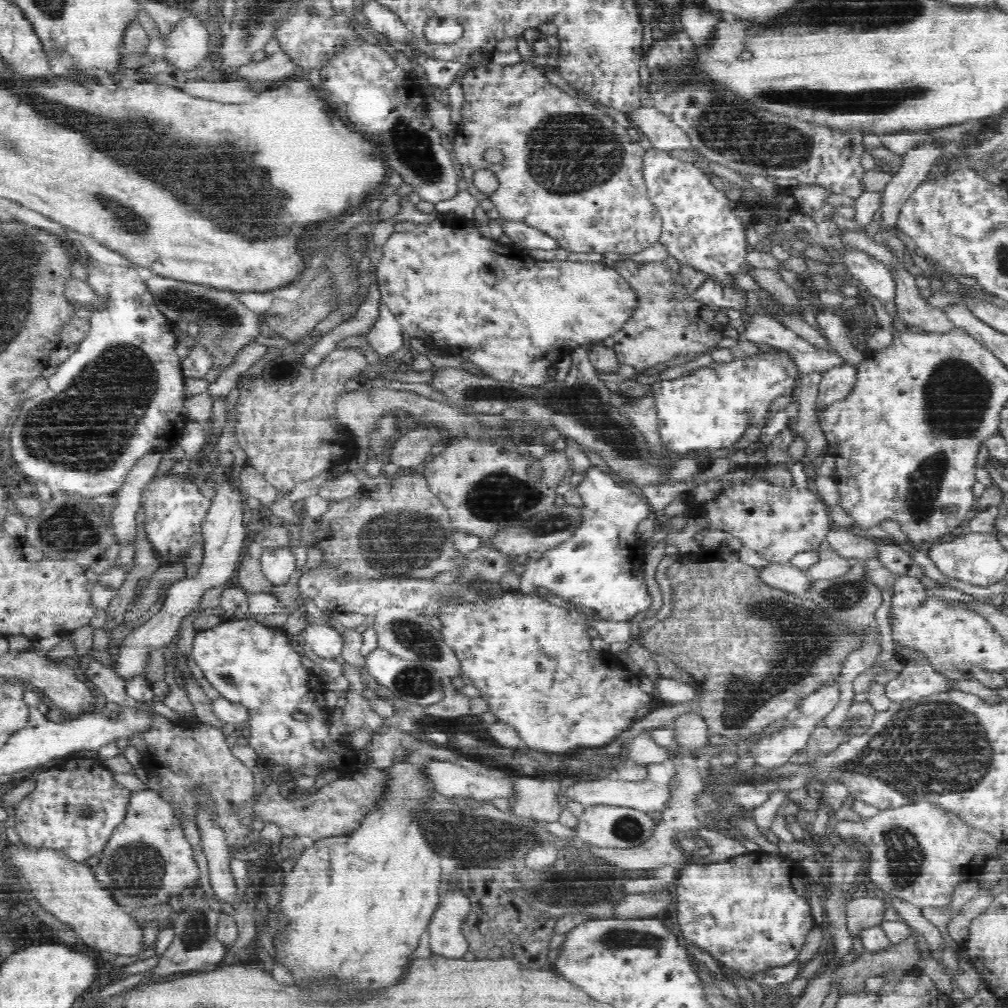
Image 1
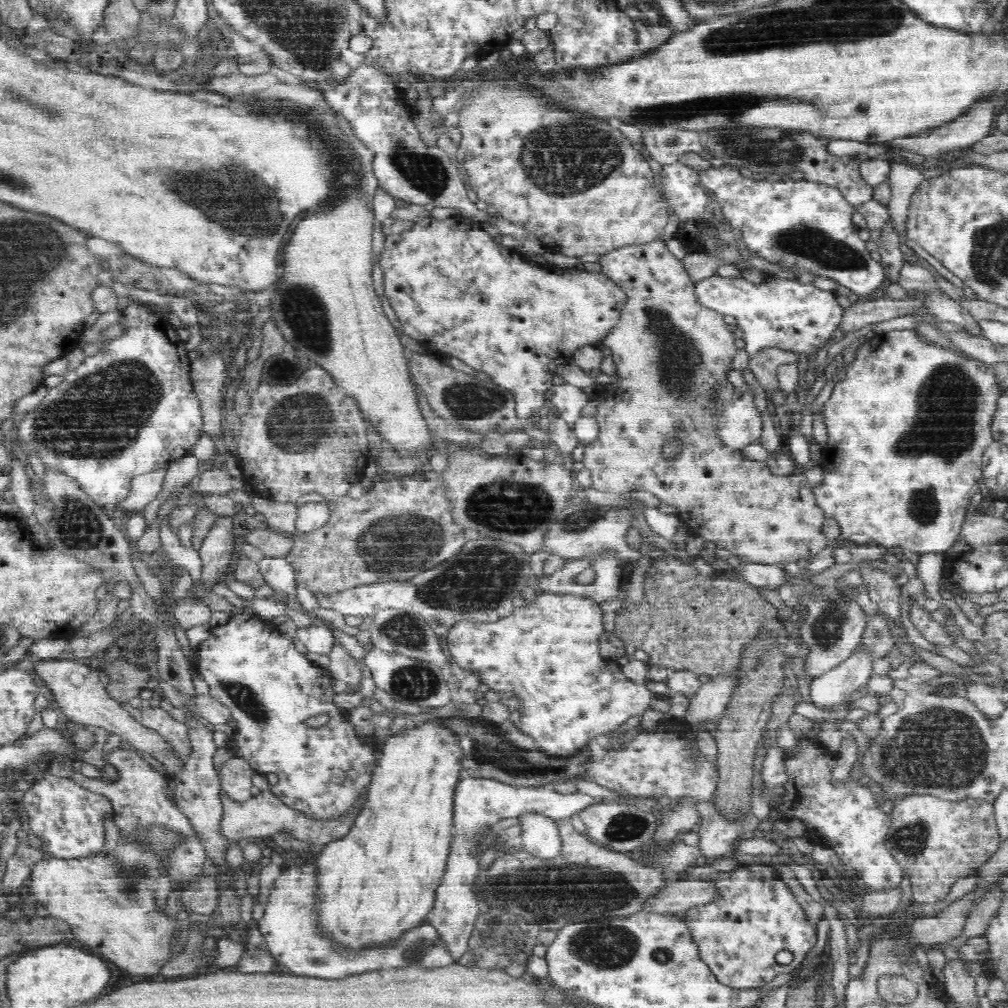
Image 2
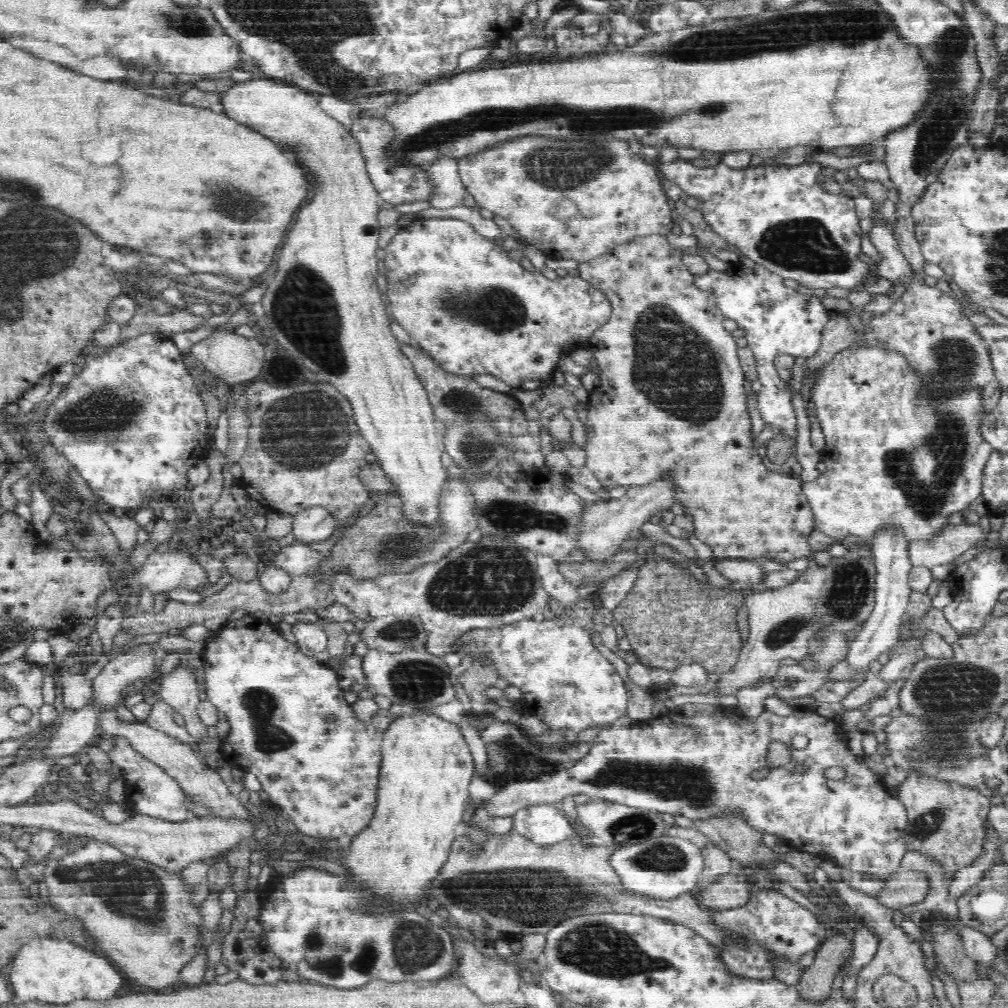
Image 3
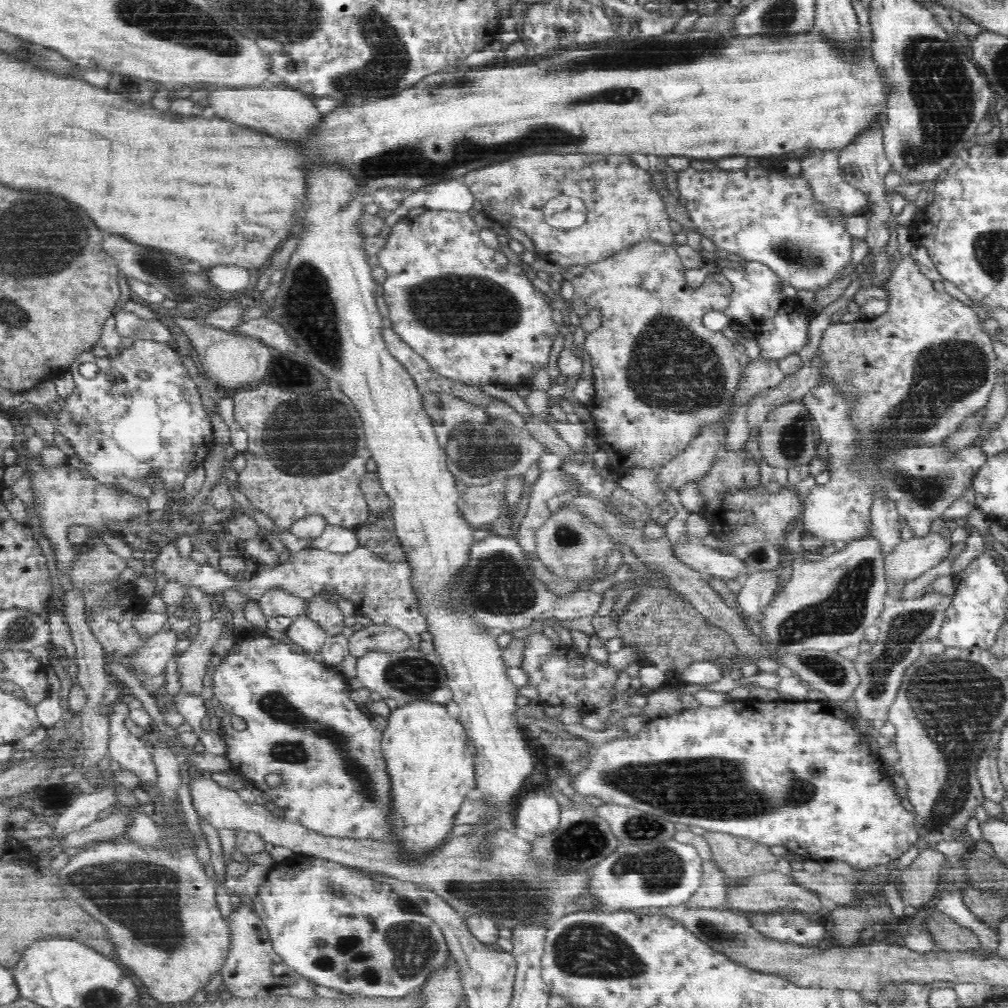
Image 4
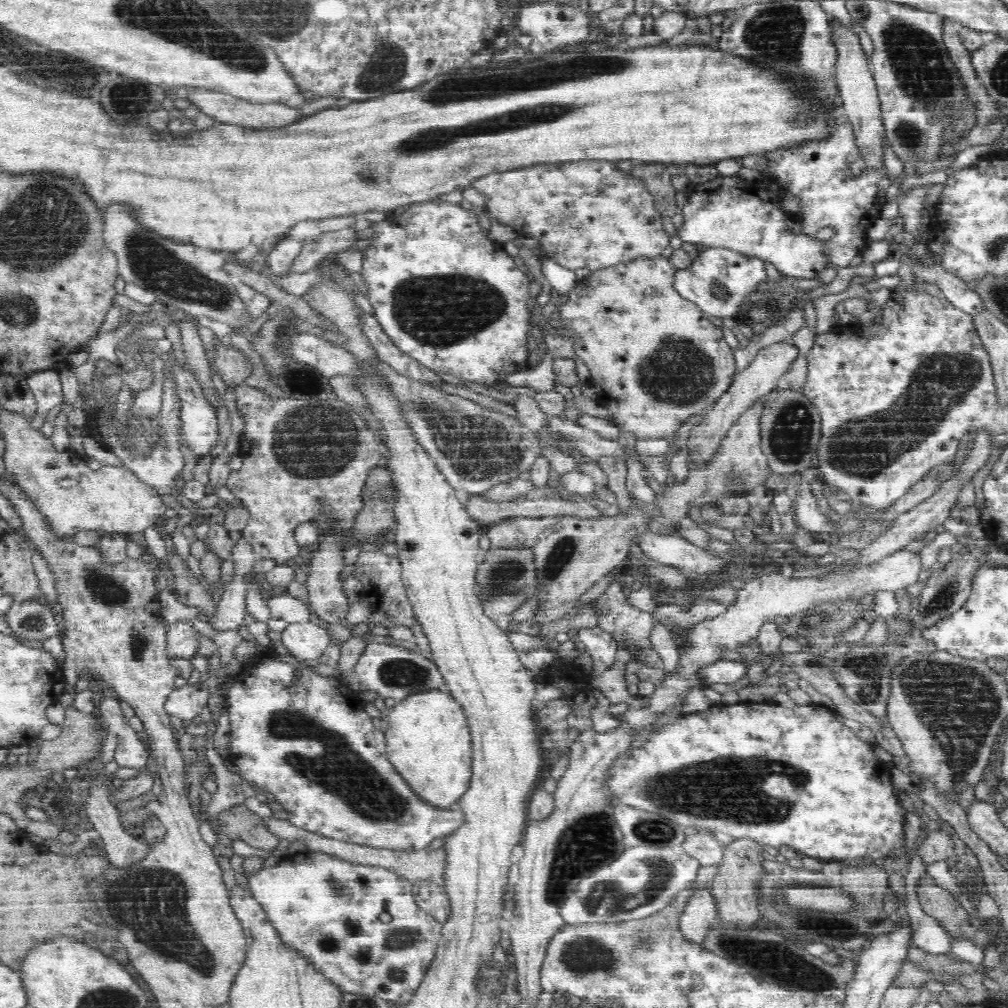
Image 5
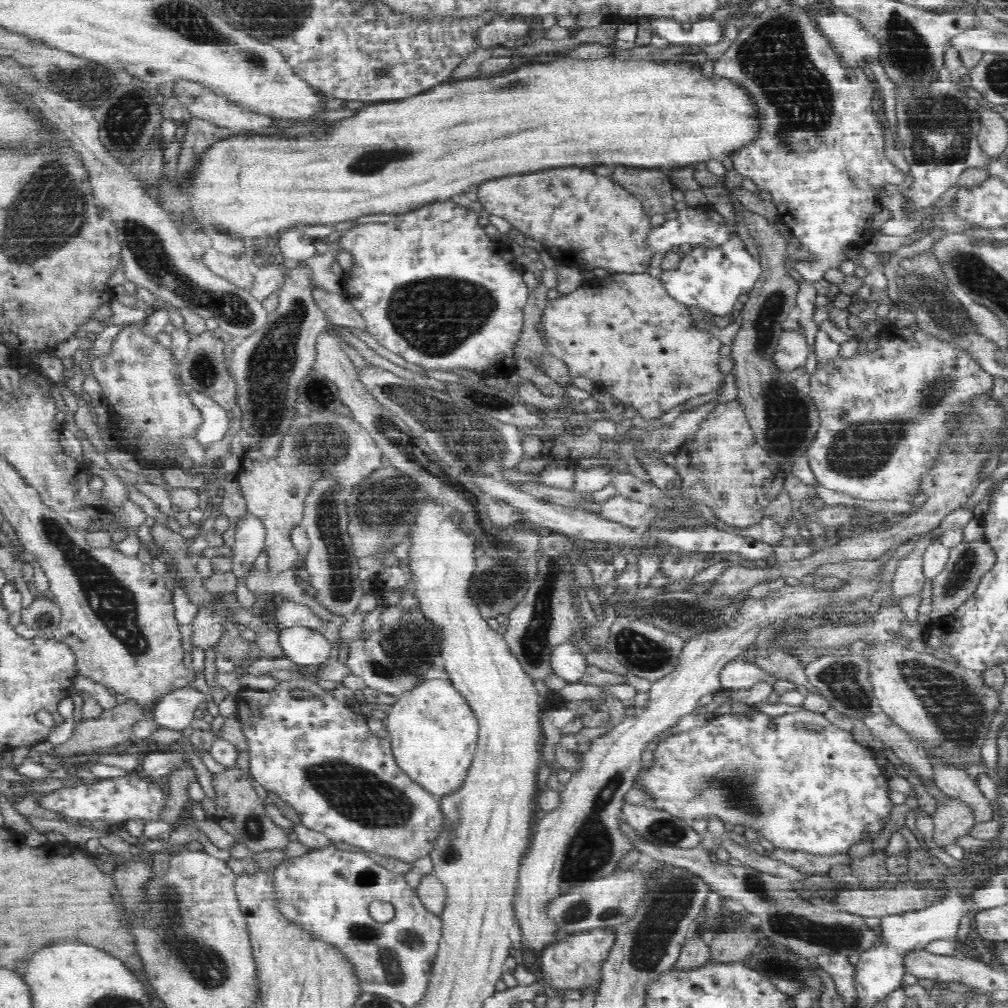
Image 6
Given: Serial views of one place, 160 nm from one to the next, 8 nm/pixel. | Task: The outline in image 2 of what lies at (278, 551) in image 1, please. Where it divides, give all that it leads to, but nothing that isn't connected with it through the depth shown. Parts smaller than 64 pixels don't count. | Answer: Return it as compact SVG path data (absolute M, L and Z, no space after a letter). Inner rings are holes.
M264 557L259 562L259 571L264 577L265 583L274 591L287 594L285 609L287 611L300 611L303 607L297 598L296 577L293 566L282 558Z

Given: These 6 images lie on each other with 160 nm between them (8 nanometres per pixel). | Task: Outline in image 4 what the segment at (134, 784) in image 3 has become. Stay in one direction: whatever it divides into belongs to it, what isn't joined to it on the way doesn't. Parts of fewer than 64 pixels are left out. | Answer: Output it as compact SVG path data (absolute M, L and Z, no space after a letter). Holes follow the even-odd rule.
M116 702L107 710L109 718L109 758L118 762L120 768L135 772L140 782L150 782L156 784L157 770L152 763L152 748L148 748L142 739L133 736L125 726L127 717L130 716L127 703Z

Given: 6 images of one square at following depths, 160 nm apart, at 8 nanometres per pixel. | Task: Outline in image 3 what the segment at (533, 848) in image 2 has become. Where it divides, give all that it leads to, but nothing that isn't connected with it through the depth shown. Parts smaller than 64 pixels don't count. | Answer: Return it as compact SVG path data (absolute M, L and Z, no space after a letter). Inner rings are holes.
M538 804L513 814L513 830L538 845L548 846L574 836L575 831L555 804Z

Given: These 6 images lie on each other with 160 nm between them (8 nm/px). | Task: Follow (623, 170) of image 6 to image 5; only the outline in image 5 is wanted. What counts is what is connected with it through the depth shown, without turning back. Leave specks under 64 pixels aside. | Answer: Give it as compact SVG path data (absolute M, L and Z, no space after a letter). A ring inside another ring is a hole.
M634 163L630 174L634 178L640 178L645 183L649 193L653 195L654 206L657 211L663 215L672 217L676 210L675 194L677 193L672 187L671 177L665 163Z

